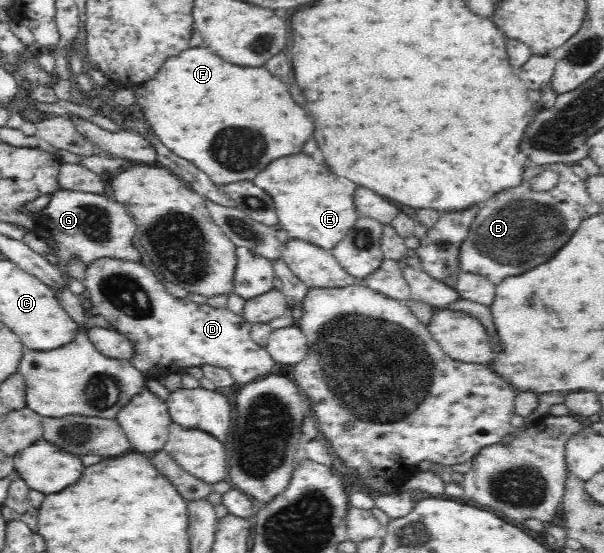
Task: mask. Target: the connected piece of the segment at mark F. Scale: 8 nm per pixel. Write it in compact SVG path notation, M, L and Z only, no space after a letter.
M205 48L185 50L179 56L169 58L151 82L143 84L141 88L133 88L133 91L141 117L149 126L157 128L155 132L163 140L163 145L183 160L200 168L214 184L239 180L252 182L257 172L263 170L269 162L283 156L299 154L313 134L313 118L291 98L285 82L263 68L225 62Z

